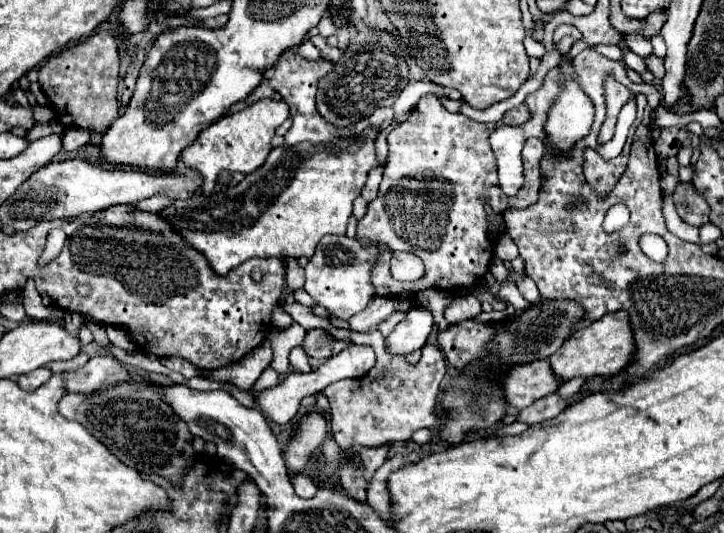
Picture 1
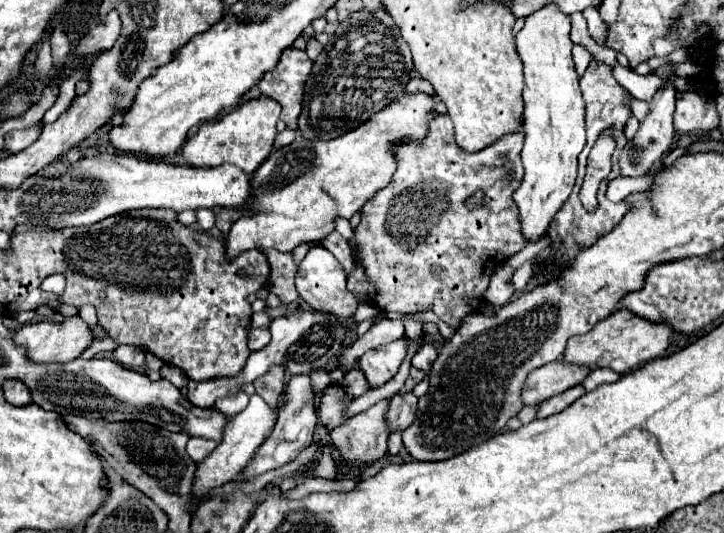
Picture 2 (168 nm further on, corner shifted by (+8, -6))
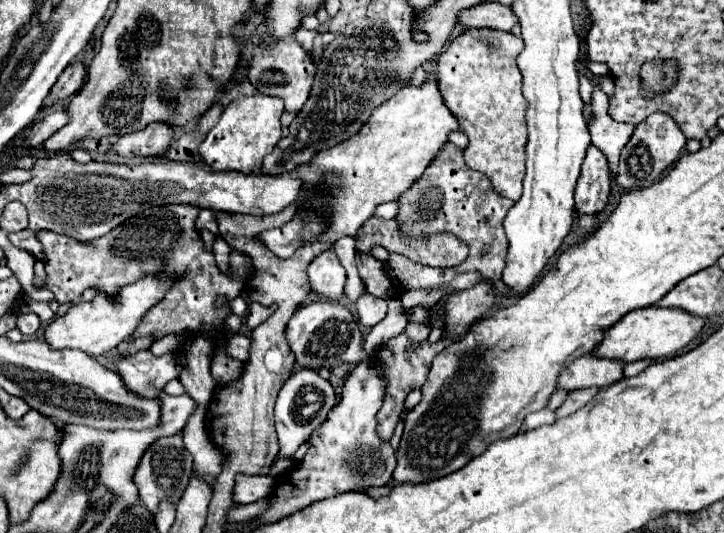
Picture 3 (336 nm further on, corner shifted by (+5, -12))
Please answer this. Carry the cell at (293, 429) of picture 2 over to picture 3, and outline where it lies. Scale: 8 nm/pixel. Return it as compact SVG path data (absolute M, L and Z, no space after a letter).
M297 370L291 374L287 384L279 390L277 404L275 404L275 426L279 436L279 458L291 458L297 448L307 442L307 436L327 420L329 410L335 406L335 392L327 380L323 380L313 370Z

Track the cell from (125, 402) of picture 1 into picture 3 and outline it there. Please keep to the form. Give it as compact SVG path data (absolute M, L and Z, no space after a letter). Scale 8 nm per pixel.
M183 430L177 432L175 436L165 436L155 440L155 444L151 444L147 452L143 452L143 460L135 470L135 486L139 488L139 500L147 506L151 514L155 514L155 508L159 508L163 500L177 504L189 484L191 468L193 468L193 458L183 444Z

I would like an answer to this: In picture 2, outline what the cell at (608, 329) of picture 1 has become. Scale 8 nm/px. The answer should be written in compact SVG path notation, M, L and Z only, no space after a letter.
M620 308L606 320L600 320L588 334L572 336L568 340L562 360L590 368L612 368L618 374L626 374L628 370L634 370L662 356L666 348L672 344L672 336L674 330L666 322L650 322L626 308Z

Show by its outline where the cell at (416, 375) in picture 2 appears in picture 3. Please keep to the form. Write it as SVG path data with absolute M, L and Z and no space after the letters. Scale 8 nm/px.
M399 334L397 338L389 340L383 348L379 348L373 356L371 356L371 362L373 364L379 364L385 368L387 372L387 392L385 392L385 402L381 406L381 410L377 412L377 434L383 442L389 442L389 438L393 436L393 430L401 418L401 412L403 412L403 406L405 406L405 398L411 390L415 388L421 388L427 380L427 374L429 374L429 368L431 368L431 358L435 356L433 354L433 348L437 350L437 346L431 346L429 342L423 342L417 350L415 350L415 356L411 360L405 360L405 348L407 348L407 342L409 338L405 334Z

